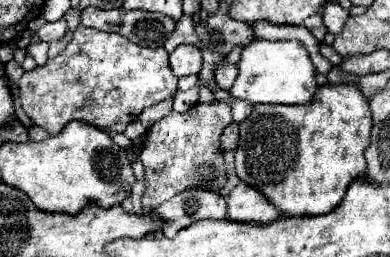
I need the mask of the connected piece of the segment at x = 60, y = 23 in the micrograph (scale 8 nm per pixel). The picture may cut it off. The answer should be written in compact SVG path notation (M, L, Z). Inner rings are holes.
M61 18L57 22L51 22L51 24L45 24L43 28L37 30L37 36L39 40L43 42L55 42L55 40L61 40L65 34L67 34L67 22Z

